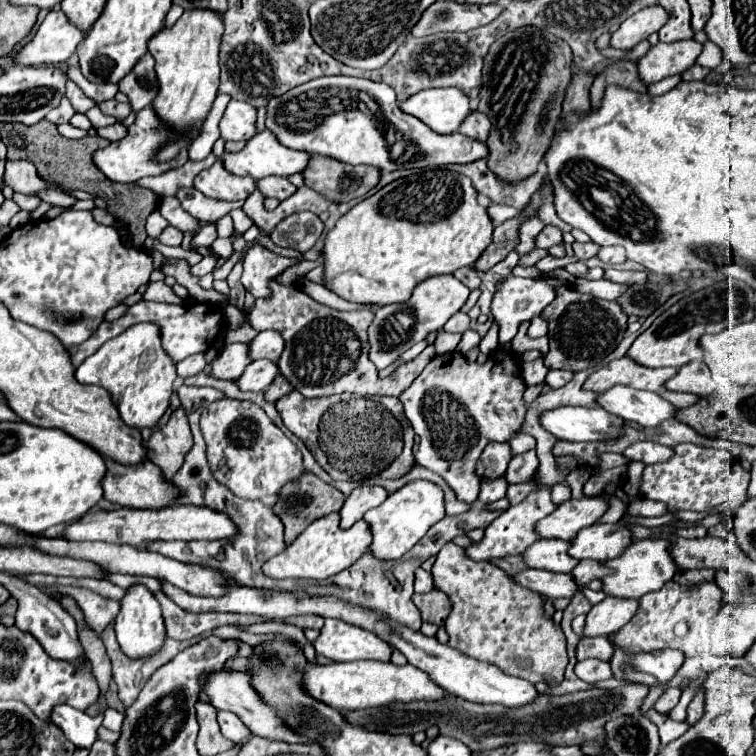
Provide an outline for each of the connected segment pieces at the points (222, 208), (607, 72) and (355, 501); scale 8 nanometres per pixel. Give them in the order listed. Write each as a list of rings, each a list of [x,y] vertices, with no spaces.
[[[180,188],[176,197],[187,213],[191,213],[193,217],[197,217],[205,223],[219,221],[221,217],[229,215],[233,209],[242,208],[244,204],[244,201],[215,201],[215,199],[205,197],[195,188]]]
[[[615,61],[595,77],[593,87],[591,87],[591,107],[599,107],[605,87],[611,83],[621,85],[621,87],[629,87],[639,93],[647,91],[647,83],[641,81],[635,61]]]
[[[363,485],[363,487],[353,489],[353,493],[345,499],[343,509],[339,511],[341,513],[341,527],[349,529],[355,521],[363,519],[363,515],[369,509],[381,505],[387,499],[387,495],[389,493],[379,485]]]

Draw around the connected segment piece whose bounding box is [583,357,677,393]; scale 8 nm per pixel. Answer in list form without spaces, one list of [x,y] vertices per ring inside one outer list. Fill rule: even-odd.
[[[621,357],[617,361],[611,361],[607,367],[595,371],[593,375],[589,375],[583,389],[603,393],[603,391],[611,389],[611,385],[627,385],[633,389],[657,391],[659,393],[663,389],[665,381],[669,377],[673,377],[675,373],[677,373],[677,369],[669,369],[669,367],[647,369],[647,367],[637,365],[629,357]]]

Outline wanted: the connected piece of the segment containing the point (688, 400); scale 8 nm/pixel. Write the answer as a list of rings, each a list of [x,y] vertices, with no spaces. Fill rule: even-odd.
[[[661,391],[661,397],[665,397],[667,401],[675,403],[677,409],[687,409],[691,405],[695,405],[695,401],[699,399],[697,395],[687,395],[687,393],[673,393],[673,391]]]

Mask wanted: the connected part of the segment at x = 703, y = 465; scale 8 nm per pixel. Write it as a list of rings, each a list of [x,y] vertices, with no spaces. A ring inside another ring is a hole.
[[[683,443],[673,447],[675,455],[667,463],[647,465],[643,471],[641,495],[647,499],[663,501],[669,511],[711,511],[723,503],[729,503],[729,509],[737,509],[747,499],[749,471],[745,471],[735,457],[725,449],[707,449],[693,443]]]

